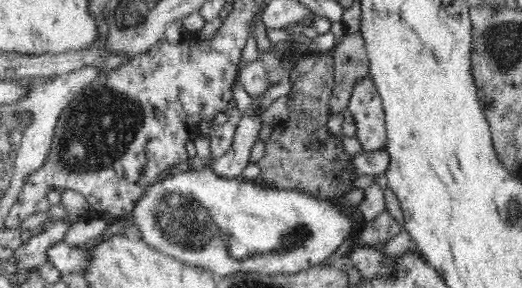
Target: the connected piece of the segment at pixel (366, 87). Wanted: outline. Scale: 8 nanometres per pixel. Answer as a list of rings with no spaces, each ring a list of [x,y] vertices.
[[[364,76],[352,90],[347,110],[355,118],[356,136],[363,152],[380,152],[387,148],[385,110],[371,76]]]

